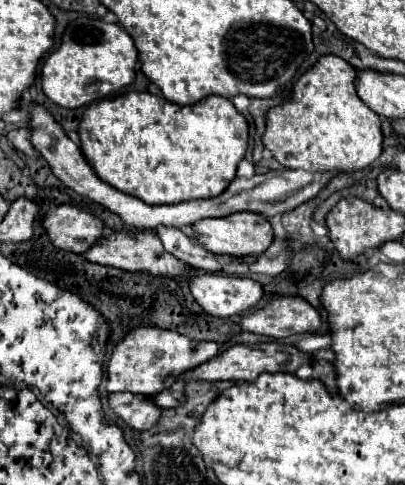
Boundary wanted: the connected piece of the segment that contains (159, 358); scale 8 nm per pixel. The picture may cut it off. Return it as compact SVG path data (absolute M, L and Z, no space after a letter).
M136 327L128 331L114 347L108 363L108 381L106 391L130 391L140 395L154 395L162 389L170 389L174 379L184 371L194 369L200 363L206 363L218 355L220 347L214 341L194 341L176 331L160 327Z

